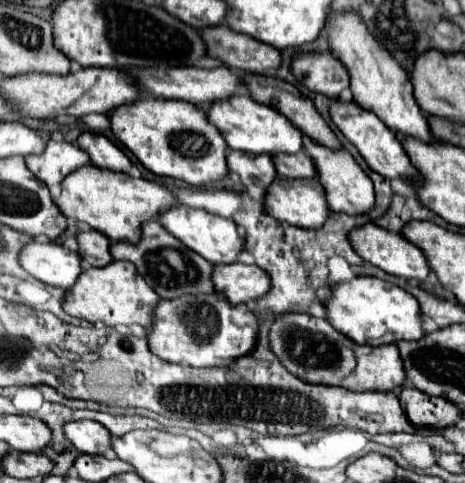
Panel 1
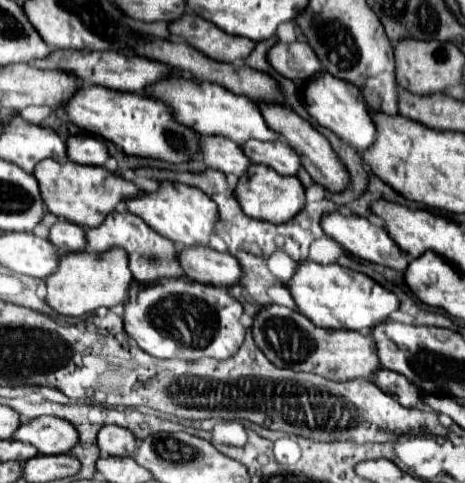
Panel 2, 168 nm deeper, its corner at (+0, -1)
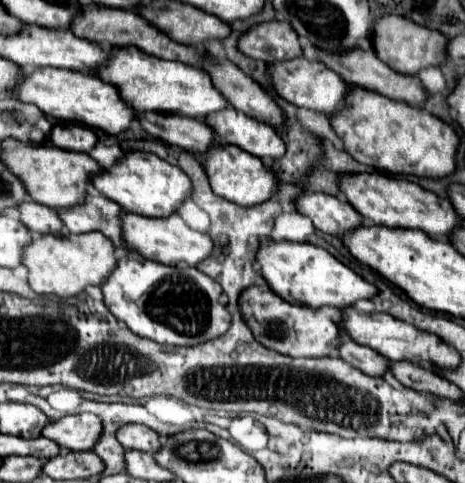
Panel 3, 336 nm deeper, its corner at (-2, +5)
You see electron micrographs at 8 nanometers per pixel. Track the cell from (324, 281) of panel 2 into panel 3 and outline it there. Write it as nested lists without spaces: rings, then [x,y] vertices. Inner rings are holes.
[[[274,240],[268,246],[260,246],[256,260],[260,262],[260,274],[266,278],[270,288],[278,292],[284,300],[290,300],[290,304],[296,306],[308,306],[308,308],[350,308],[358,300],[372,300],[380,294],[380,290],[366,282],[362,276],[358,276],[354,270],[344,266],[340,260],[336,260],[330,252],[324,248],[318,248],[308,242],[288,242],[288,240]]]

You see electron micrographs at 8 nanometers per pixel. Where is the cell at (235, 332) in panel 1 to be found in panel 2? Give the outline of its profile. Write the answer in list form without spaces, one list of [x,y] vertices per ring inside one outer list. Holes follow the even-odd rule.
[[[164,278],[156,286],[140,286],[132,280],[130,298],[124,302],[124,330],[136,344],[156,358],[230,358],[244,342],[246,328],[240,324],[242,306],[226,288],[192,282],[190,278]]]

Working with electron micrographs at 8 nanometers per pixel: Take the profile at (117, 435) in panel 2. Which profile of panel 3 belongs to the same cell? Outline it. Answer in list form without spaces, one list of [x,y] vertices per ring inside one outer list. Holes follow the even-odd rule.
[[[142,424],[120,426],[116,430],[116,438],[126,450],[142,450],[142,452],[154,454],[160,448],[158,434],[154,430],[150,430],[148,426],[142,426]]]

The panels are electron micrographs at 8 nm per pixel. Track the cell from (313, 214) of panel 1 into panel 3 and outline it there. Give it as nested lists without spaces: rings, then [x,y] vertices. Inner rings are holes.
[[[218,144],[218,152],[210,152],[210,156],[202,156],[202,162],[206,166],[214,194],[234,204],[240,206],[264,204],[270,198],[274,198],[280,190],[280,180],[270,166],[266,166],[258,156],[250,156],[248,152],[242,152],[232,144]]]

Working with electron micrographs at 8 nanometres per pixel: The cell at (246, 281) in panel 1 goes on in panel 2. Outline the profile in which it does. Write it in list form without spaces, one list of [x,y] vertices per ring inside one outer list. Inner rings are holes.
[[[204,246],[182,248],[180,266],[190,280],[214,286],[232,286],[242,278],[242,268],[234,256]]]

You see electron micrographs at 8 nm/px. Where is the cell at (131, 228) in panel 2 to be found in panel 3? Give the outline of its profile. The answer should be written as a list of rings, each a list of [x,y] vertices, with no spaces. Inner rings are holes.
[[[90,188],[90,192],[94,192],[94,196],[90,194],[90,200],[86,200],[86,208],[58,210],[58,214],[62,216],[62,222],[72,234],[100,230],[104,236],[108,236],[114,242],[114,246],[120,252],[128,254],[130,246],[126,244],[122,234],[122,208],[110,198],[96,192],[94,188]]]

